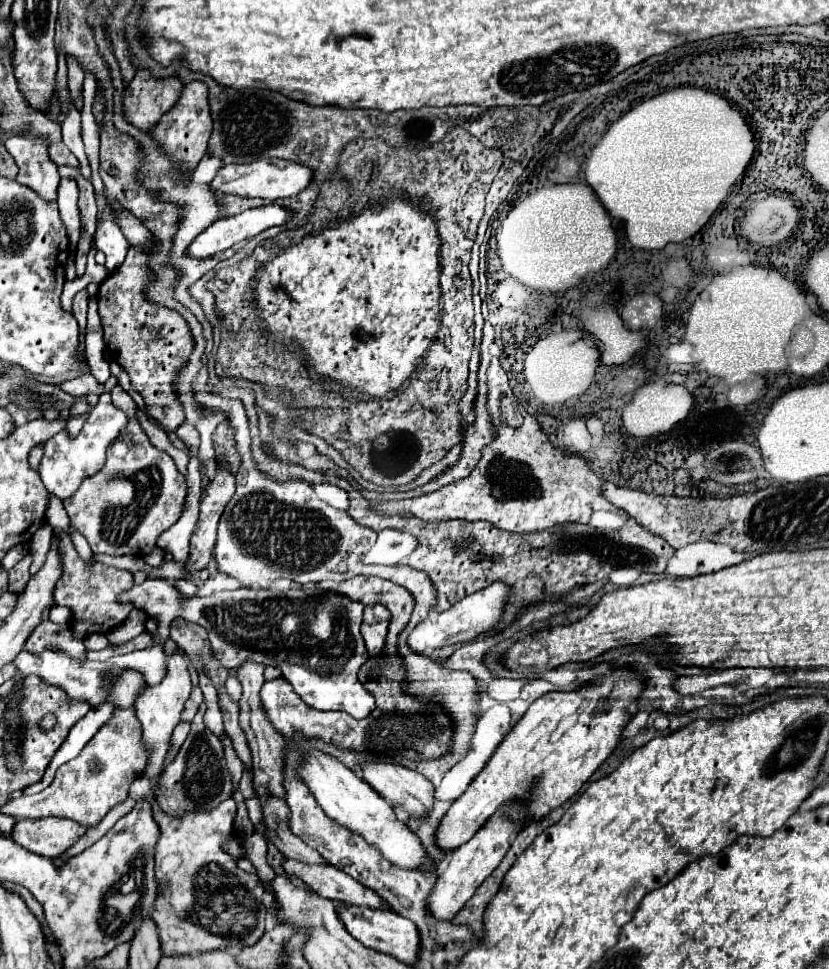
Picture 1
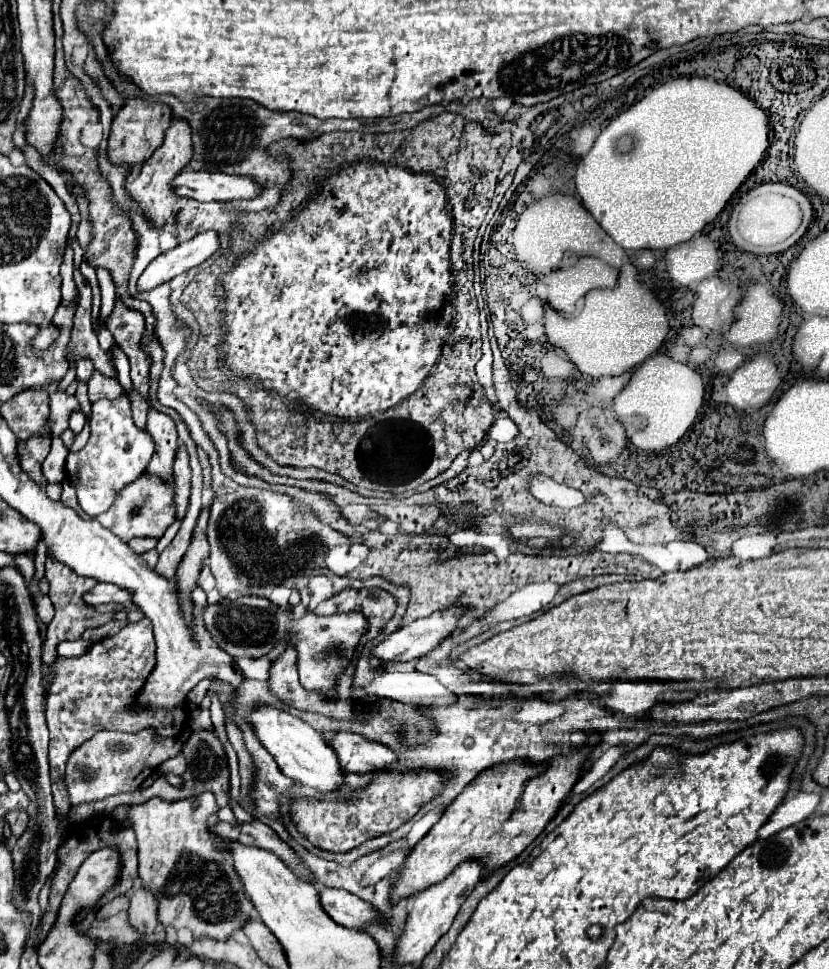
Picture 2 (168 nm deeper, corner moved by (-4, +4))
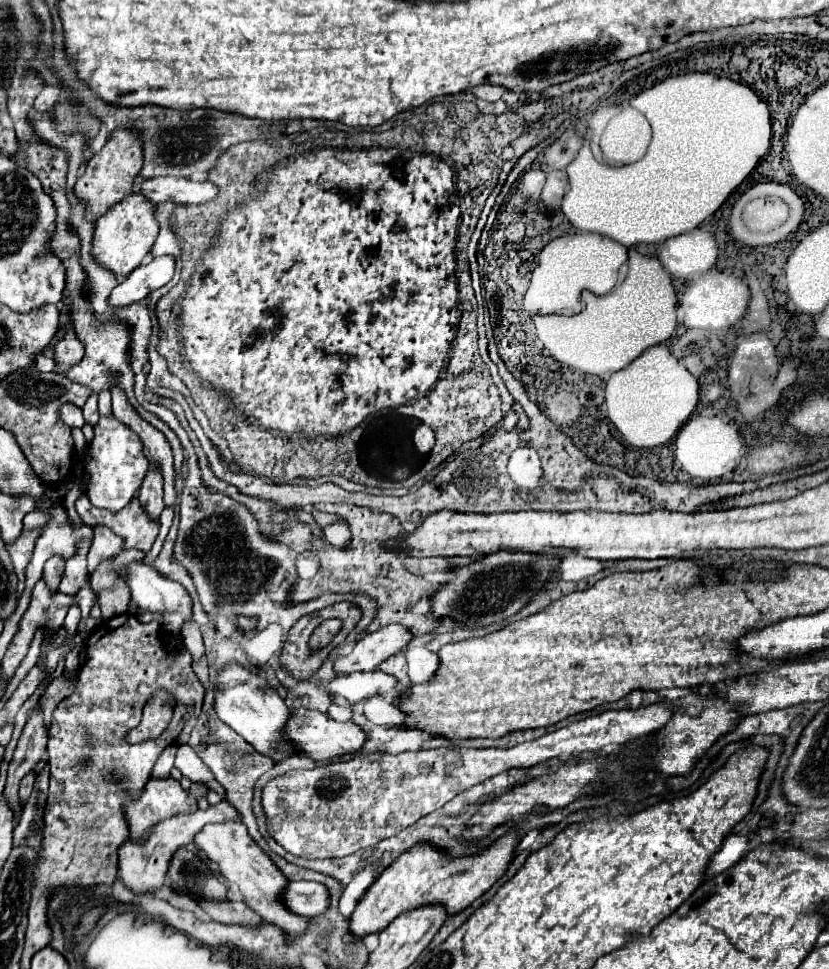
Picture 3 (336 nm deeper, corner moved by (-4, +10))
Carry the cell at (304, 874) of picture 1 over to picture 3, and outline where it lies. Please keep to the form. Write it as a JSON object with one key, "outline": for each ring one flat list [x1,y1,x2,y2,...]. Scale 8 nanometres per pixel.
{"outline":[[220,802,206,810,196,810,192,814,178,814,178,816,166,818,166,820,154,824,146,832,146,836,142,836,138,842,126,840,118,848,120,880,126,886,130,886,134,892,152,892,152,890,160,888,166,882,166,872,170,868,170,860,176,854,176,850,182,846,188,846,194,840,198,828,202,828,204,824,222,822,222,820,238,820,238,812,234,812,234,808,230,808,230,804,226,804,226,802]]}

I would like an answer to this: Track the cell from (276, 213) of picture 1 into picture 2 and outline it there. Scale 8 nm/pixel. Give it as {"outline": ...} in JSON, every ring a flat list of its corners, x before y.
{"outline":[[214,230,200,232,192,240,178,244,166,254,160,254,138,280,138,290,150,290,162,282,172,280,174,276,200,266,206,258,220,250,220,234]]}

